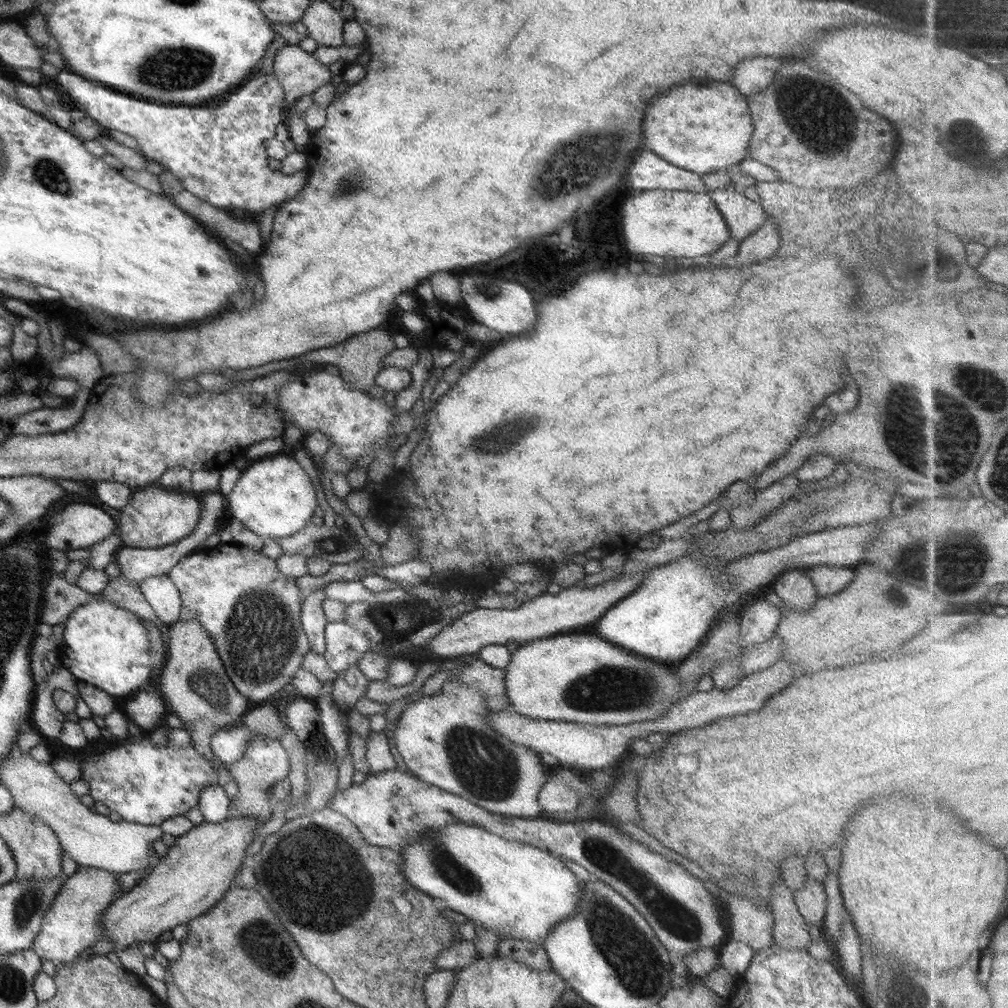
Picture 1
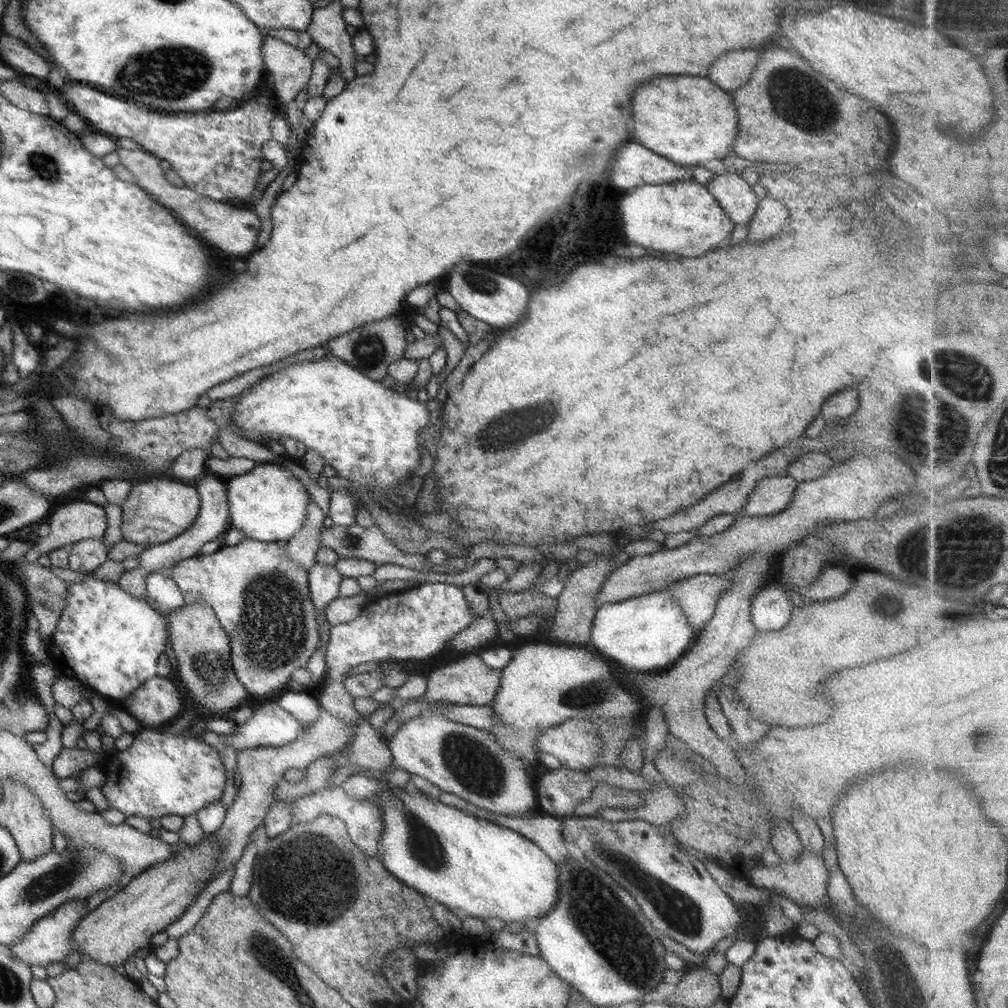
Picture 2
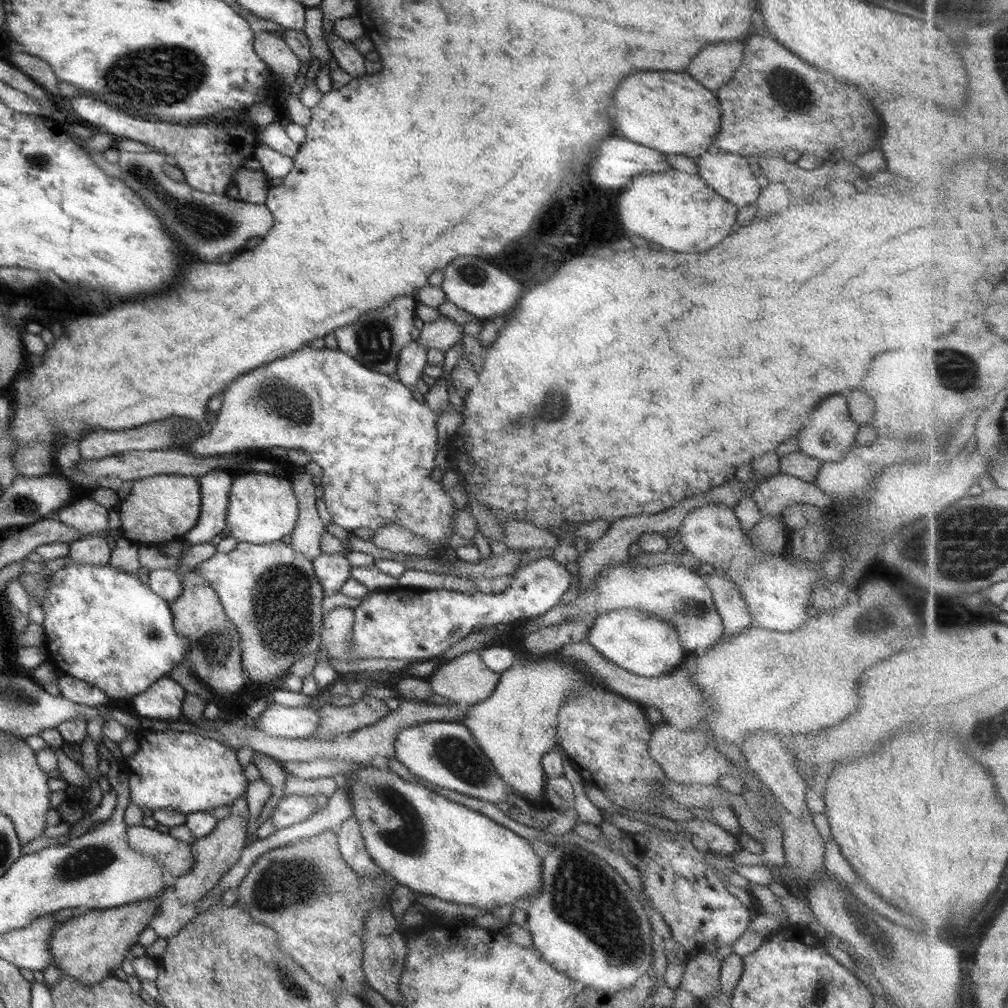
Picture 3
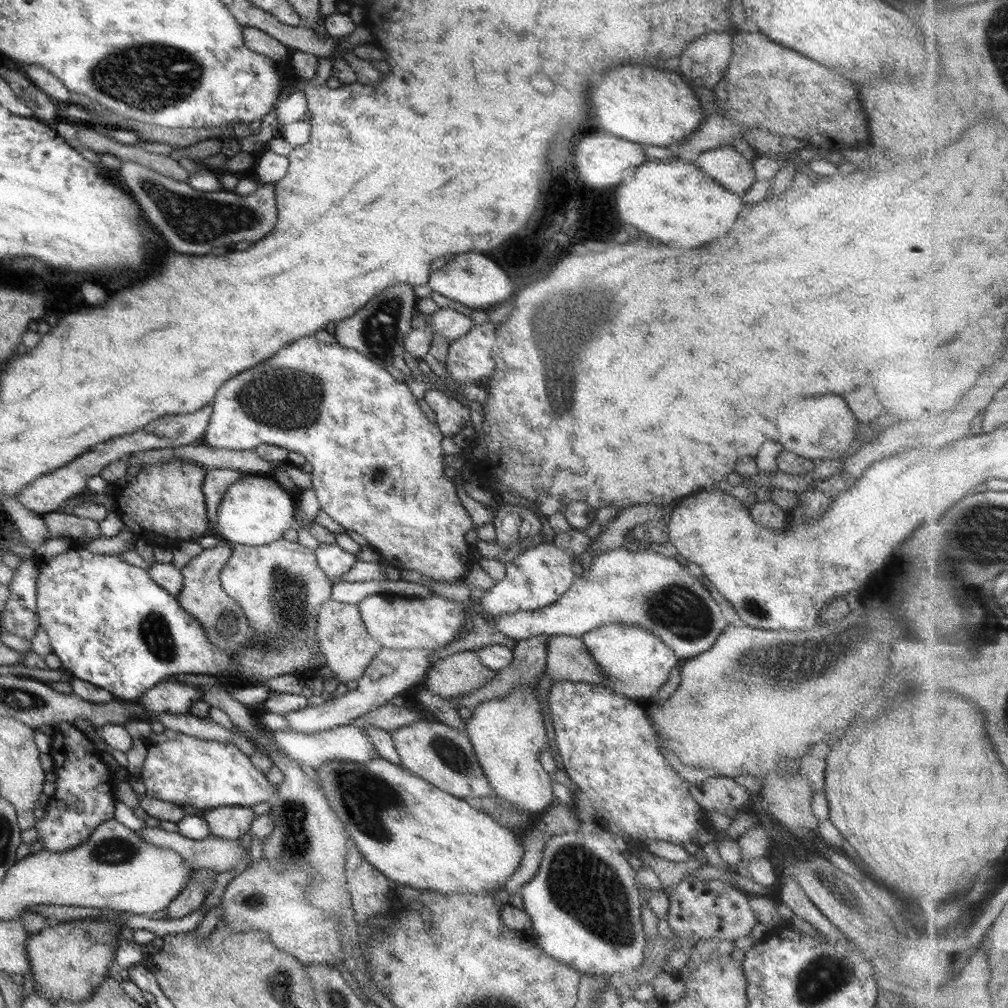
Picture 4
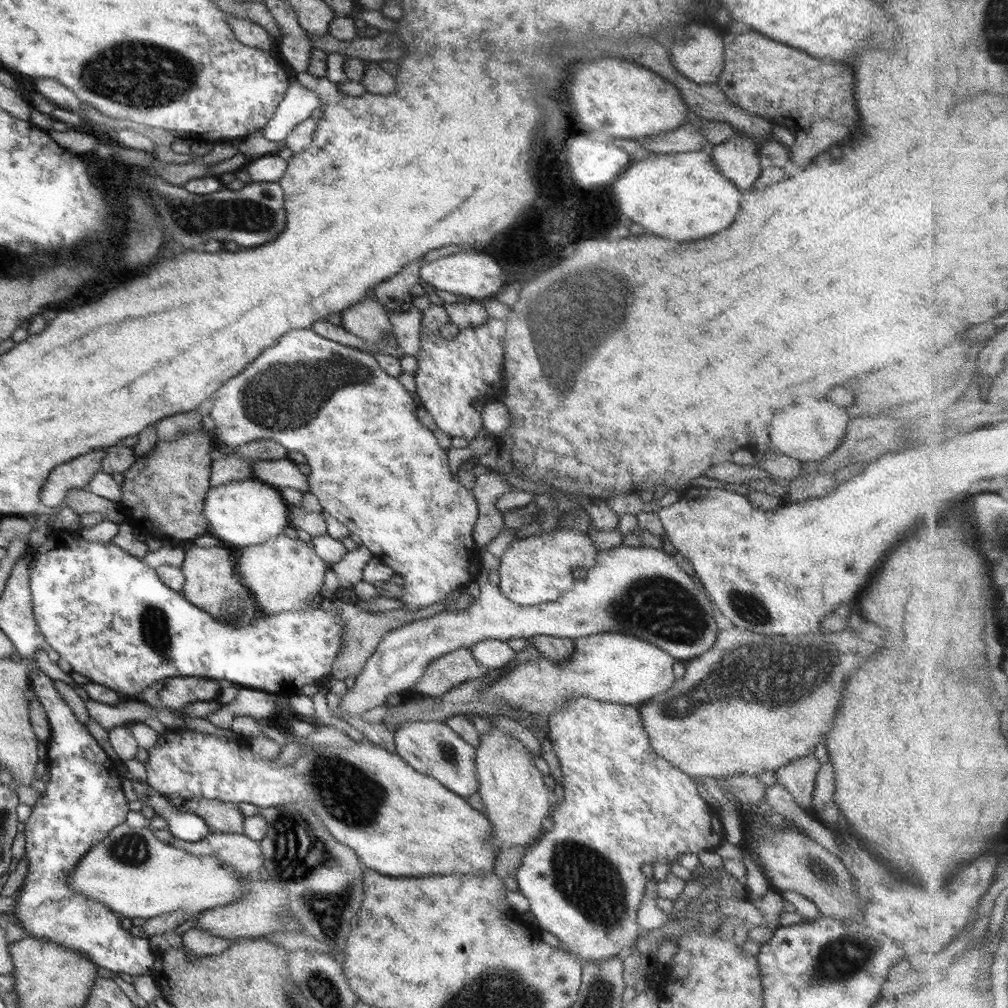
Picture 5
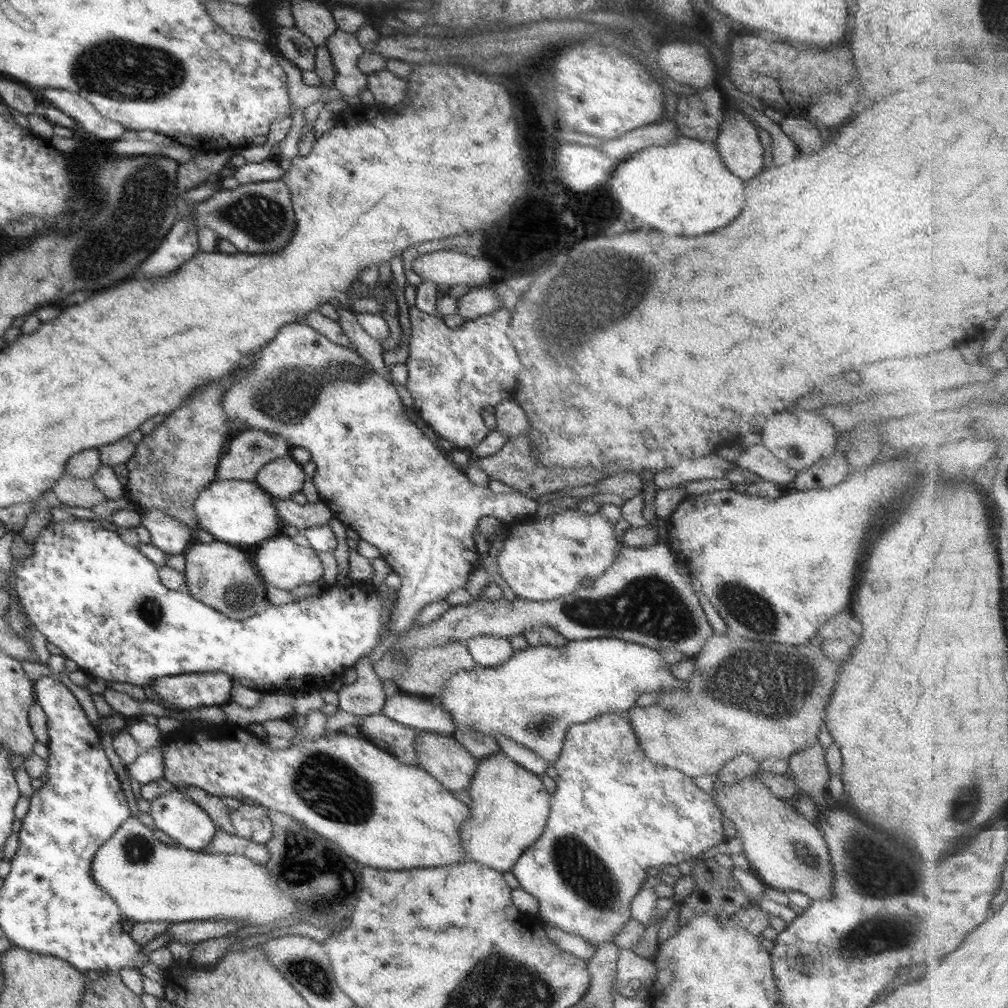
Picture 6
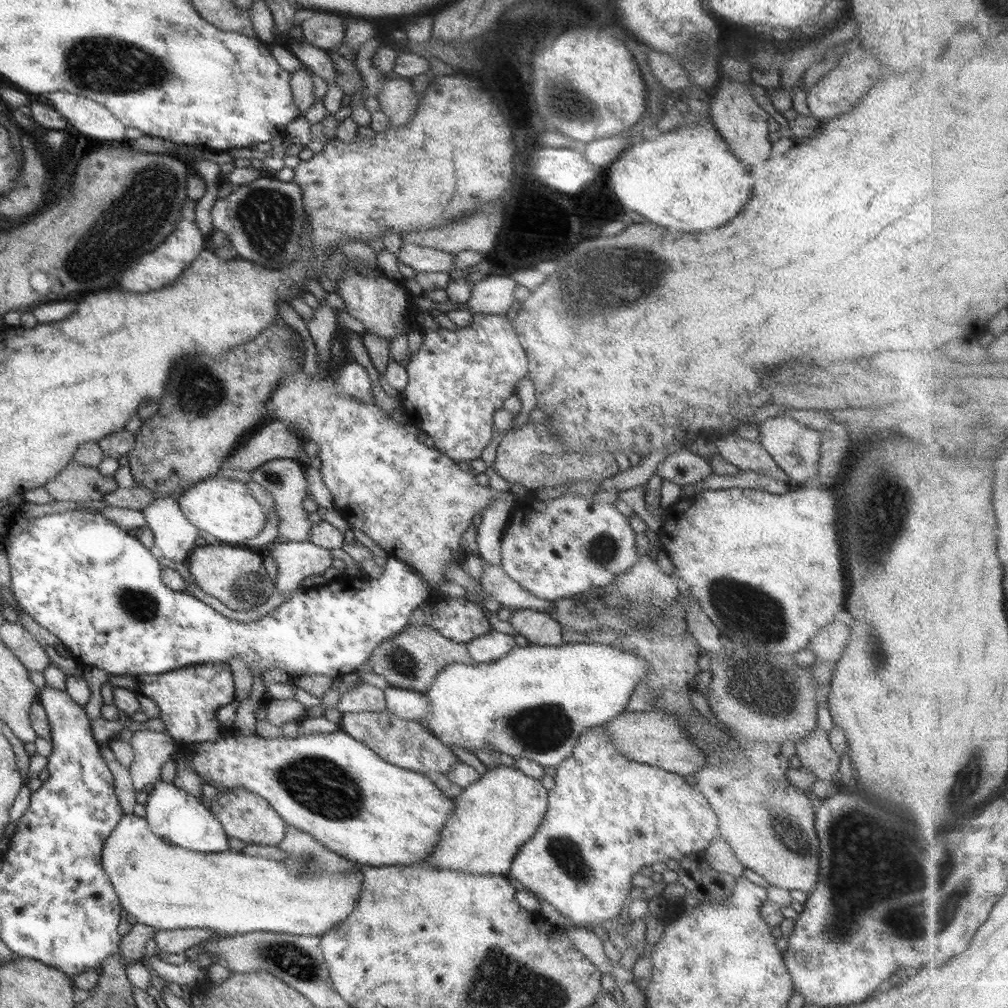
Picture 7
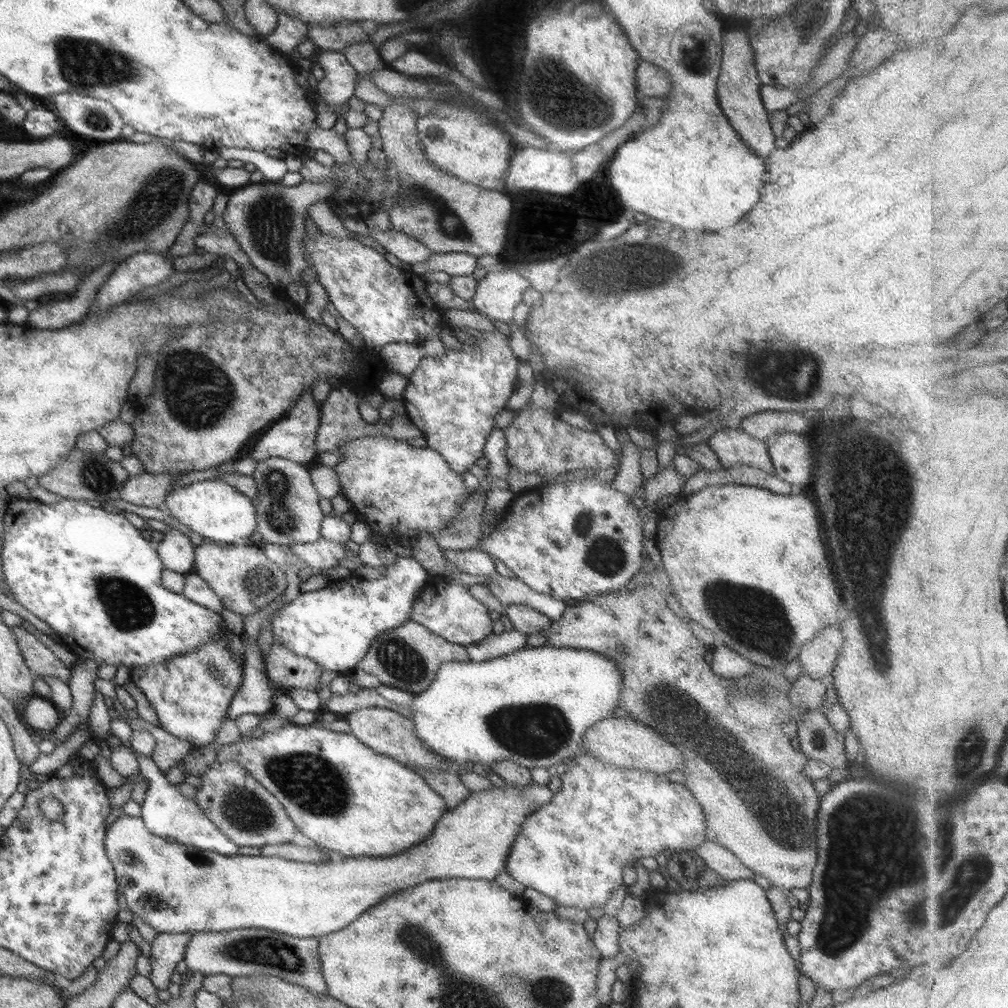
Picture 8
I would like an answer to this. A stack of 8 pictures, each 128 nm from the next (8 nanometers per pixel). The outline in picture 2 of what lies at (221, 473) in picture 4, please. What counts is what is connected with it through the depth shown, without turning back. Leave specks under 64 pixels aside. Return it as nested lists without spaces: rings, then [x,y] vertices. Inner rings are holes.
[[[204,472],[194,483],[200,507],[192,522],[181,534],[169,539],[166,543],[150,545],[137,556],[139,559],[138,568],[147,569],[154,573],[173,567],[178,561],[197,556],[197,549],[201,548],[205,542],[217,540],[217,538],[227,530],[228,505],[226,500],[226,479],[210,473]]]

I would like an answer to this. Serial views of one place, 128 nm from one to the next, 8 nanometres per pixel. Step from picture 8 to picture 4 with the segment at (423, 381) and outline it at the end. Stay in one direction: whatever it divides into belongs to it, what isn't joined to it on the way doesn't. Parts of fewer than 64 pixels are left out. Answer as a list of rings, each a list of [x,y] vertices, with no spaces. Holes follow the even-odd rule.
[[[490,322],[471,325],[463,336],[449,344],[444,367],[457,384],[474,384],[474,380],[488,378],[492,373],[495,326]],[[430,385],[422,398],[435,415],[435,425],[442,437],[453,437],[466,426],[469,412],[453,396],[437,386]]]

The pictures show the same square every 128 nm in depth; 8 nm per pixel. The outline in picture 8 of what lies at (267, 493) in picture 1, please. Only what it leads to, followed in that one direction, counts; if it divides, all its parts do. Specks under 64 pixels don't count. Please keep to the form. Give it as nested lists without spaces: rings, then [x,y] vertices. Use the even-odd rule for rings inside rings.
[[[219,479],[191,482],[185,487],[166,494],[164,504],[160,507],[200,536],[215,542],[237,544],[239,538],[249,538],[255,531],[256,512],[252,500],[239,494],[237,490],[223,484]]]

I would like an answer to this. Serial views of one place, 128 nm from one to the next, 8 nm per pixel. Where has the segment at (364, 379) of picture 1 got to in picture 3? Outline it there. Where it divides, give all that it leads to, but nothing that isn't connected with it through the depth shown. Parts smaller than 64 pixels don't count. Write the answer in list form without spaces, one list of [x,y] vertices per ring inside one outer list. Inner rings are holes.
[[[412,295],[400,296],[377,310],[370,310],[362,314],[347,327],[336,328],[333,336],[338,350],[343,354],[348,354],[373,372],[393,376],[394,370],[397,368],[399,353],[412,340],[409,332],[413,328],[414,308],[417,303],[418,301]]]

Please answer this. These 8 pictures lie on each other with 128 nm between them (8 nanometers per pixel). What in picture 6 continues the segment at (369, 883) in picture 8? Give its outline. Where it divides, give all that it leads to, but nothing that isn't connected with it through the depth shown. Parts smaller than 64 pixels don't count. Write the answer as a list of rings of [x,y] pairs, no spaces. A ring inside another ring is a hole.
[[[502,751],[478,761],[467,791],[471,798],[471,803],[467,805],[470,817],[458,828],[458,837],[465,849],[466,860],[484,864],[500,873],[510,871],[517,857],[541,836],[550,809],[550,794],[542,786],[540,776],[516,764]],[[136,816],[121,823],[101,846],[90,862],[91,880],[105,895],[114,900],[123,920],[139,922],[195,922],[195,920],[227,920],[244,926],[266,926],[296,917],[303,922],[297,903],[289,899],[275,884],[263,864],[253,864],[239,854],[207,854],[165,844],[157,839],[155,830],[143,826]]]

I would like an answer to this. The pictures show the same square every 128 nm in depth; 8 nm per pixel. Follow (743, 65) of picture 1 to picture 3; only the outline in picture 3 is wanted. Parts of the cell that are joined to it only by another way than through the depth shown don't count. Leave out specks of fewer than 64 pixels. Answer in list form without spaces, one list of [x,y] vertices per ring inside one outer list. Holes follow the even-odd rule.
[[[740,41],[707,46],[693,58],[685,74],[689,74],[707,90],[716,91],[737,73],[742,63],[743,53],[744,46]]]

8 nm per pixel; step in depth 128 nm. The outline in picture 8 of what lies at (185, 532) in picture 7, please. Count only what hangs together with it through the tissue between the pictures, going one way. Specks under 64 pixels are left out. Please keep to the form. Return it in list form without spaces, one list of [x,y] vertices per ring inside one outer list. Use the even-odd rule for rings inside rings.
[[[170,525],[154,547],[164,569],[186,575],[194,572],[195,545],[187,535]]]

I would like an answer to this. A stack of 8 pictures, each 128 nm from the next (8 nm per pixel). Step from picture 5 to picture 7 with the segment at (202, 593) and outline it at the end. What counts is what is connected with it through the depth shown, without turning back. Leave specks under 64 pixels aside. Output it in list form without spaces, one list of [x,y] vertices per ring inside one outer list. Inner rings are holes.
[[[208,544],[202,547],[195,546],[185,566],[193,577],[194,584],[205,594],[219,600],[229,610],[248,611],[263,604],[275,590],[274,580],[267,577],[262,559],[263,557],[242,545],[234,547]]]

